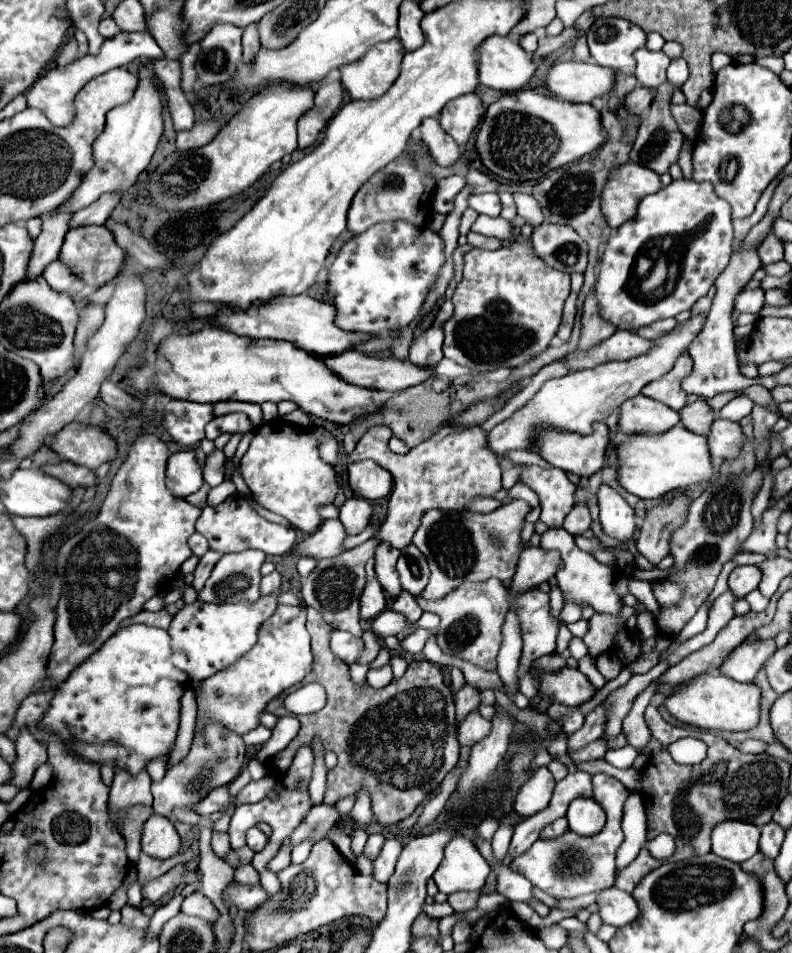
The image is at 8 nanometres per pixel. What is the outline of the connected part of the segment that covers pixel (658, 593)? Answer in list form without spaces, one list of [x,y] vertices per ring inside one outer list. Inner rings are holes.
[[[652,582],[652,590],[654,590],[654,596],[660,606],[678,604],[678,600],[680,600],[680,588],[670,582]]]

